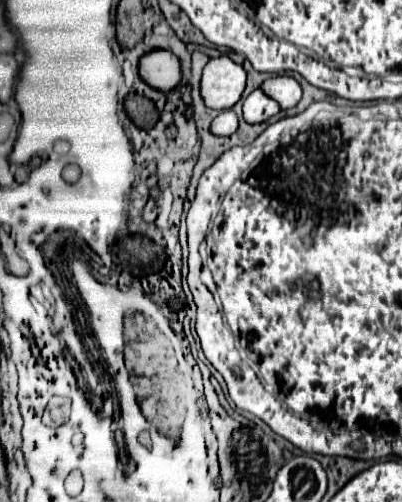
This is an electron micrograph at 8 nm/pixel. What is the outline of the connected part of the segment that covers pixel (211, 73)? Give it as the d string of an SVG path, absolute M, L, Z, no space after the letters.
M227 56L211 58L203 68L201 98L211 110L235 106L245 90L245 70Z

